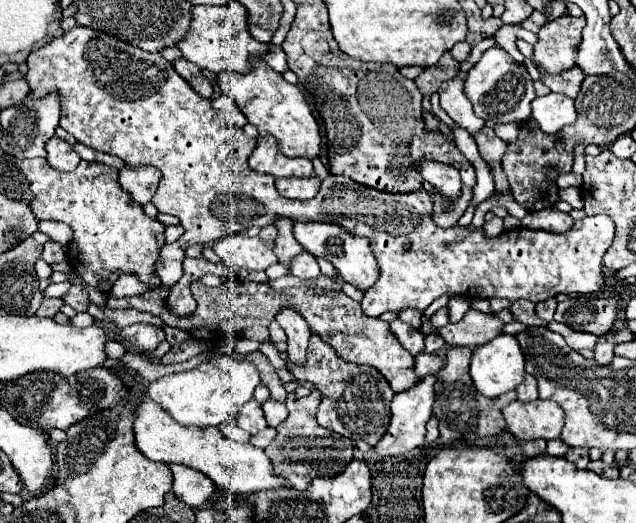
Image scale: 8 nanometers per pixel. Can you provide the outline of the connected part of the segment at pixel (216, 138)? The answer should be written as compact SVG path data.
M75 25L59 39L47 43L47 47L33 51L27 59L27 67L29 71L25 79L29 83L31 95L43 97L55 89L61 93L61 127L79 143L101 153L117 155L131 167L153 165L161 171L161 185L153 197L153 203L161 213L179 217L185 233L175 243L165 243L161 249L161 255L155 263L159 287L173 287L181 279L181 263L189 245L213 243L221 237L247 231L253 225L265 227L277 219L291 219L303 223L335 223L349 233L371 241L369 245L381 273L377 283L369 287L361 299L363 313L369 317L379 317L385 311L401 311L407 307L423 311L441 295L467 297L471 301L503 297L509 301L529 299L533 303L541 303L559 293L591 295L605 289L605 281L601 279L601 255L607 251L607 247L611 247L615 231L609 215L593 215L575 221L567 233L547 233L517 227L503 231L497 237L487 237L483 227L471 231L471 227L461 225L447 229L435 225L431 219L433 199L425 189L413 193L385 193L359 185L343 175L329 175L313 199L285 199L275 187L275 177L255 173L247 165L247 157L255 149L255 139L247 137L239 127L225 125L219 111L211 107L211 99L199 97L159 53L145 53L107 33Z

